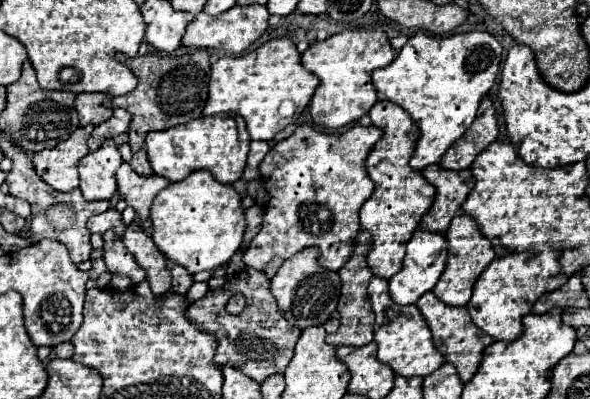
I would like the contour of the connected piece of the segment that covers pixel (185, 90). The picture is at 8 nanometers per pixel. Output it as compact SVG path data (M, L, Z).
M194 51L180 57L148 53L144 57L132 59L118 53L116 59L138 75L138 87L132 93L106 101L106 105L110 107L124 107L126 111L132 113L132 125L128 129L128 145L132 147L132 151L142 149L144 137L150 131L168 129L202 117L202 109L208 99L210 77L210 55L206 51Z

